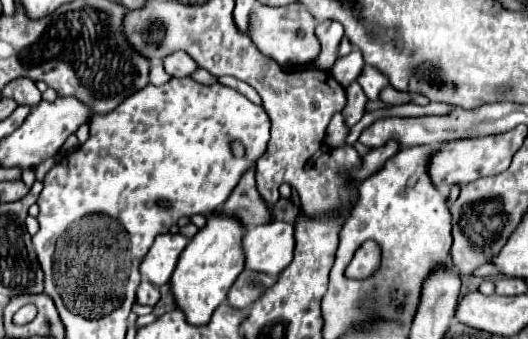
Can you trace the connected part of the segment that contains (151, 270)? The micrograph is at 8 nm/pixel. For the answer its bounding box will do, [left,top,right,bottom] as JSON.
[141,234,187,286]

